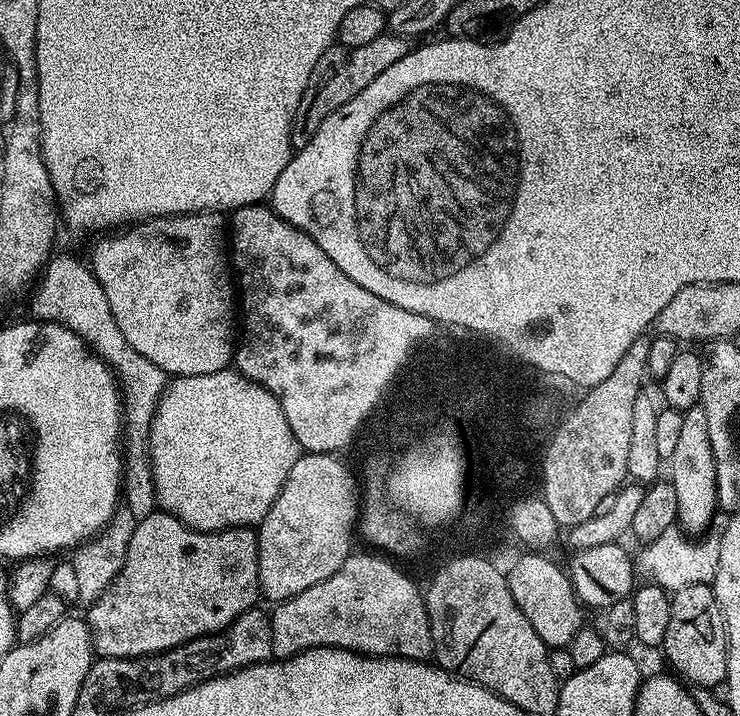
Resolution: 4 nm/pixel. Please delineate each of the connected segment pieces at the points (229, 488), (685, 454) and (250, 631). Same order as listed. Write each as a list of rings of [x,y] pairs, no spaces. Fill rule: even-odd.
[[[232,366],[214,374],[175,377],[158,402],[148,437],[159,511],[170,513],[186,527],[200,532],[259,526],[270,514],[270,506],[274,506],[290,470],[294,470],[294,462],[302,454],[278,398]]]
[[[700,405],[690,407],[684,413],[681,438],[668,461],[668,467],[668,479],[674,486],[674,494],[677,495],[679,527],[692,536],[705,533],[702,531],[709,526],[714,512],[718,510],[717,474],[714,469],[713,451],[710,448],[706,412]]]
[[[254,606],[249,612],[243,612],[231,626],[214,636],[203,636],[191,640],[192,648],[184,646],[184,660],[188,660],[188,680],[193,684],[201,680],[211,680],[217,674],[234,672],[238,668],[246,668],[250,664],[262,664],[273,659],[272,654],[272,617],[260,606]]]

